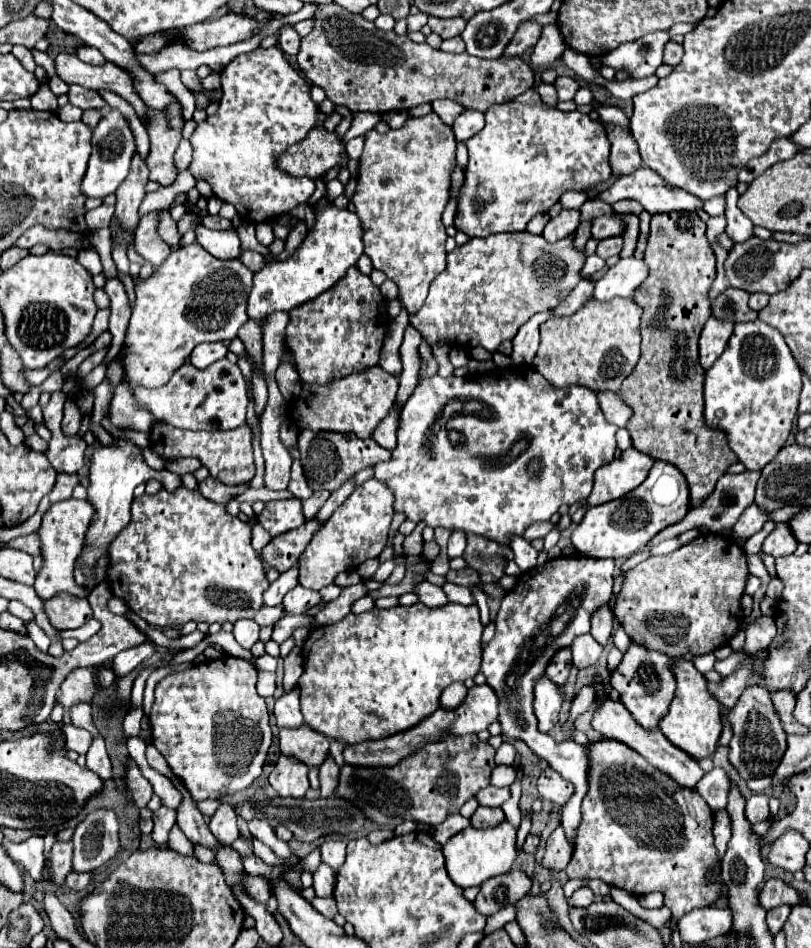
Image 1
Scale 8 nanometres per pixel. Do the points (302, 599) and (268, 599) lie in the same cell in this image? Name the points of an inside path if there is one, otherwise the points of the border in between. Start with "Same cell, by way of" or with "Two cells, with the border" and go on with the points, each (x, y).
Two cells, with the border (282, 605), (282, 601), (285, 597), (285, 594), (289, 592), (291, 588), (294, 588), (294, 585), (299, 584)

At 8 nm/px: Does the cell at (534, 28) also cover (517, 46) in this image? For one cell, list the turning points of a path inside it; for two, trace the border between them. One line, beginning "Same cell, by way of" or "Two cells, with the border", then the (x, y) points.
Same cell, by way of (526, 37)

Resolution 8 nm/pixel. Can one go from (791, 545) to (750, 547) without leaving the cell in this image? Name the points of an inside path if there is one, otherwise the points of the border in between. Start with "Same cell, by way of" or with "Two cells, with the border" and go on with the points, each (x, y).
Two cells, with the border (762, 553), (763, 542), (765, 541), (765, 538), (767, 538), (767, 536), (769, 536), (769, 534), (773, 532), (776, 525)

